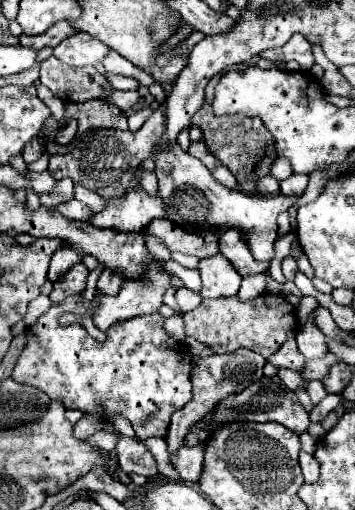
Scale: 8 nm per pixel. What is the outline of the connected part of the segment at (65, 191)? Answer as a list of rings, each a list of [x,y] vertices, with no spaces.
[[[62,178],[49,194],[40,196],[40,204],[54,208],[54,206],[60,206],[72,198],[74,198],[74,182],[70,178]]]

